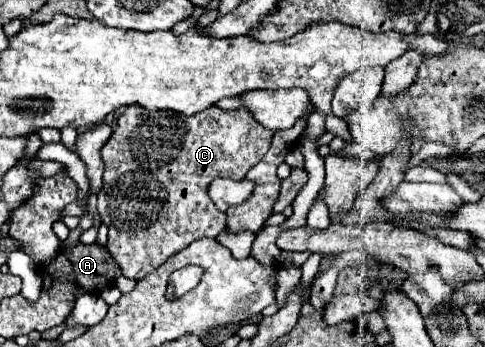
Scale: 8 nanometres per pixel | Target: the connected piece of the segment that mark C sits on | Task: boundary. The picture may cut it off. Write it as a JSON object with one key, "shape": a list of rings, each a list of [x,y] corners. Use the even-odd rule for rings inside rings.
{"shape":[[[130,104],[130,108],[118,116],[116,128],[102,148],[104,186],[98,194],[98,214],[108,226],[106,246],[118,260],[122,274],[140,280],[192,240],[202,236],[216,238],[226,226],[226,214],[220,212],[208,196],[210,180],[242,180],[268,152],[272,134],[274,132],[258,124],[246,108],[222,110],[214,106],[206,108],[206,112],[198,112],[198,116],[182,116],[182,112],[146,112],[146,108],[138,108],[138,104]]]}

